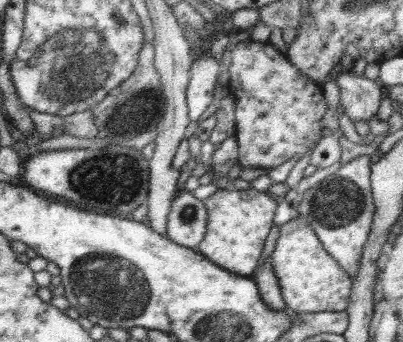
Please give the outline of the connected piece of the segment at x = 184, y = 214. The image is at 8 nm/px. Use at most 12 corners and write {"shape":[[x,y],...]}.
{"shape":[[178,192],[166,236],[193,249],[208,212],[193,193]]}

